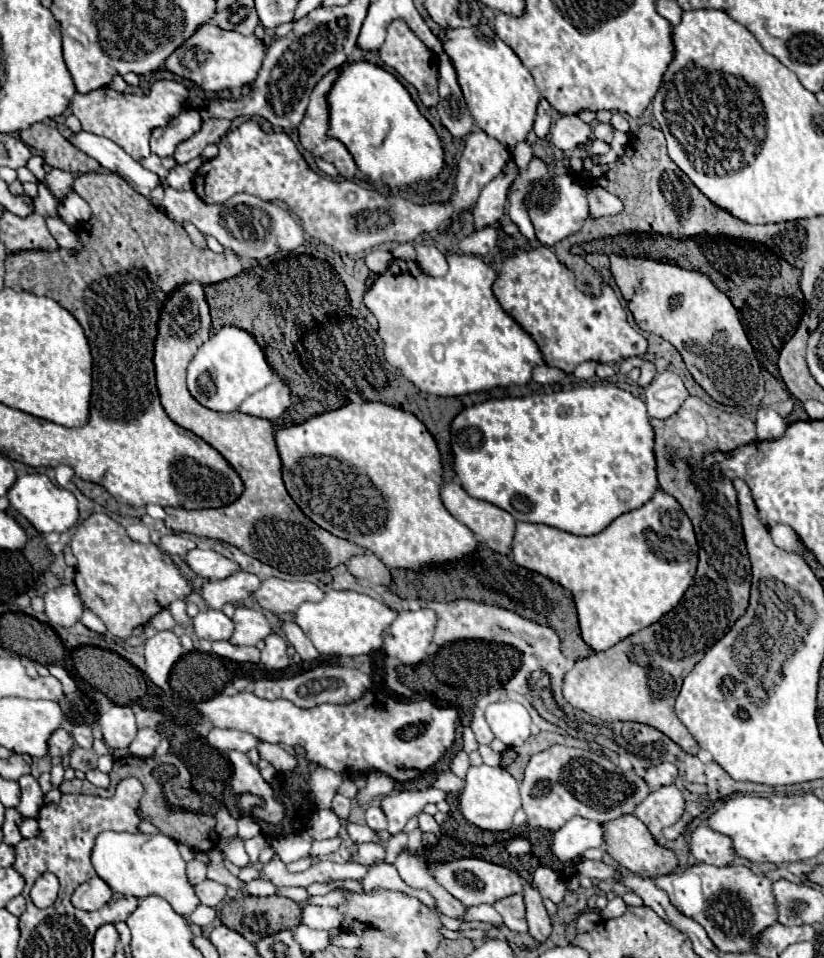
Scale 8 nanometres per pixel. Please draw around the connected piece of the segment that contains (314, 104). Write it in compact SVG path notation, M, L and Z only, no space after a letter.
M333 69L331 73L327 73L317 87L311 93L311 103L307 107L307 115L303 119L303 123L299 125L299 139L303 143L303 147L313 155L313 157L321 157L329 163L335 165L335 169L339 171L341 177L351 179L357 173L357 165L351 157L351 153L345 149L343 143L329 139L325 133L329 129L327 119L329 119L329 111L327 111L327 101L325 95L329 93L333 81L337 79L337 69Z

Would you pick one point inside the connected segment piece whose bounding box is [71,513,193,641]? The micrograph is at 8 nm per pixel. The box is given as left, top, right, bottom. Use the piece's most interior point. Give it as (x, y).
(125, 583)

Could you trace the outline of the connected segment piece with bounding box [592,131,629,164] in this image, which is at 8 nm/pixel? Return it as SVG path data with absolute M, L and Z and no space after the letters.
M613 131L613 141L611 141L611 151L609 153L598 157L593 157L594 163L613 163L619 161L623 155L625 155L625 147L627 147L627 135L625 133L619 133L619 131Z

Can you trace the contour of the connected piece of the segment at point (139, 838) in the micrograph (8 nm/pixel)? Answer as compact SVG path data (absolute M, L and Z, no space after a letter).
M105 831L97 837L97 843L91 853L91 863L97 875L117 893L121 895L159 895L183 917L189 917L195 907L199 907L199 899L195 897L193 885L187 881L185 861L175 845L175 841L163 833L145 835L145 833L113 833Z

